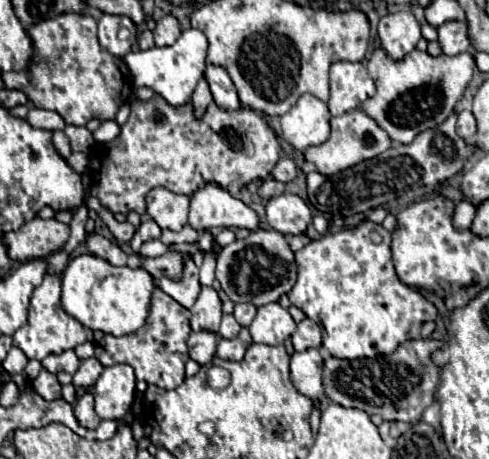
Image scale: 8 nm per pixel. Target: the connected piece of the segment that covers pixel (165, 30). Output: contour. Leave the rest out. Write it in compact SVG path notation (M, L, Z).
M165 15L163 19L157 21L157 27L155 27L153 35L155 35L155 45L175 43L175 39L179 39L179 35L181 35L179 21L175 17L171 17L171 15Z

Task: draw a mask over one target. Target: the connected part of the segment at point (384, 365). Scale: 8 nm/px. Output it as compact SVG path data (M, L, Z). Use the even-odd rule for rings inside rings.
M415 339L397 347L389 357L379 355L373 359L325 359L323 379L325 379L325 395L343 405L355 407L369 415L381 415L385 421L405 421L417 423L421 421L423 411L433 403L439 369L431 361L431 353L441 347L441 341L435 339Z

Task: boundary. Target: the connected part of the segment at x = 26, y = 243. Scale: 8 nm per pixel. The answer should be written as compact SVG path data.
M35 217L21 229L3 235L9 257L21 263L29 259L49 257L49 253L59 251L67 243L67 239L69 239L67 223L41 217Z

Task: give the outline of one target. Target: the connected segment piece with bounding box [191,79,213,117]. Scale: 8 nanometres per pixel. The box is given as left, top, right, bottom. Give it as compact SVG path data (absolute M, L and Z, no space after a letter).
M201 79L199 85L197 85L197 89L195 89L195 93L193 93L193 101L191 101L193 107L195 107L195 113L201 117L211 101L213 101L213 95L209 91L209 85L207 85L205 79Z

